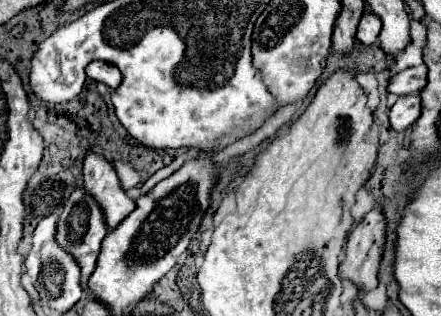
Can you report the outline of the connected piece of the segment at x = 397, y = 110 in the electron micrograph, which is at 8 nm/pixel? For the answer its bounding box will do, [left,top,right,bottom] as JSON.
[390,95,420,131]

